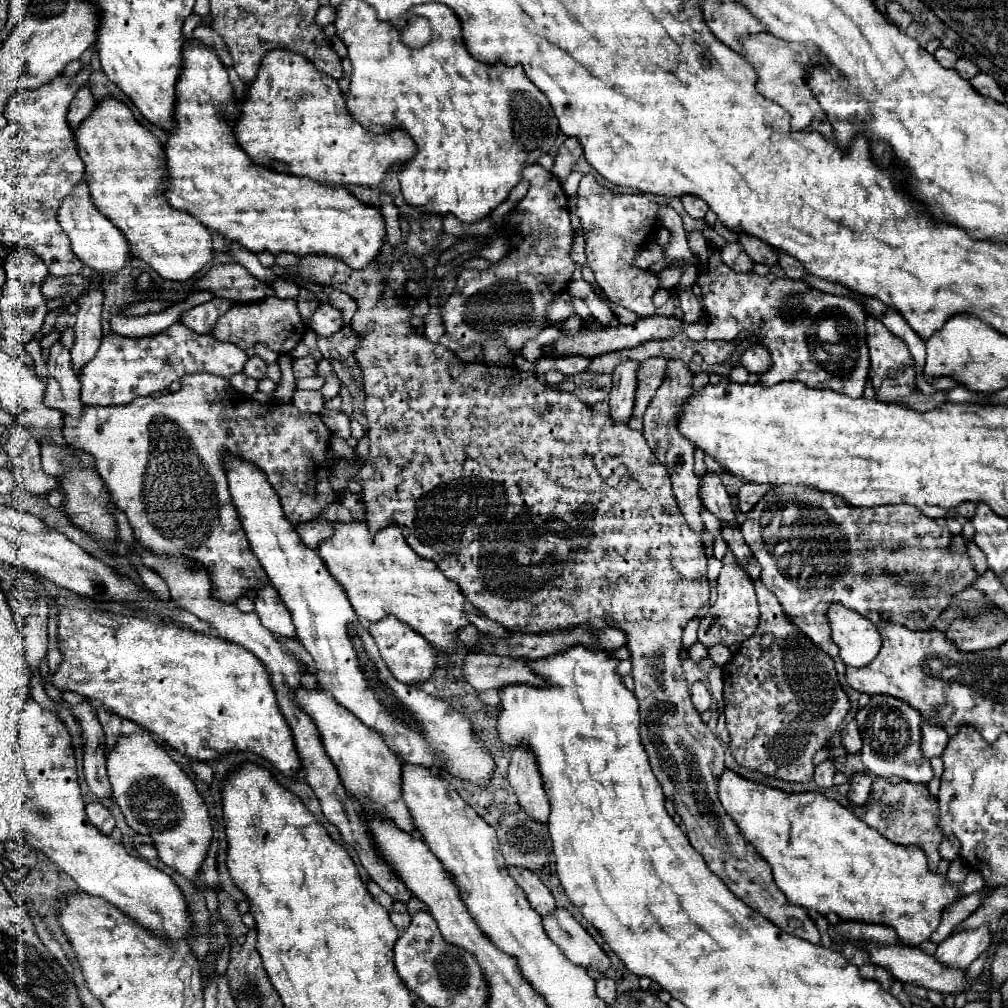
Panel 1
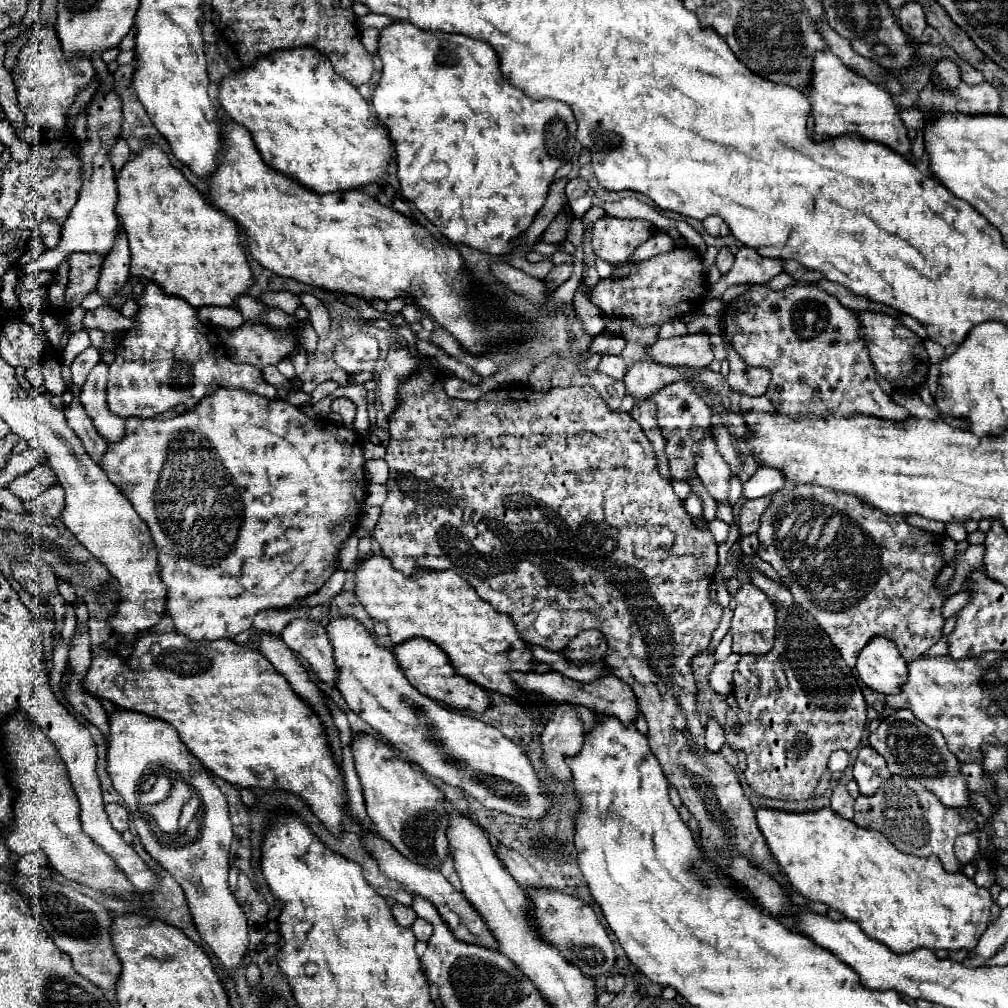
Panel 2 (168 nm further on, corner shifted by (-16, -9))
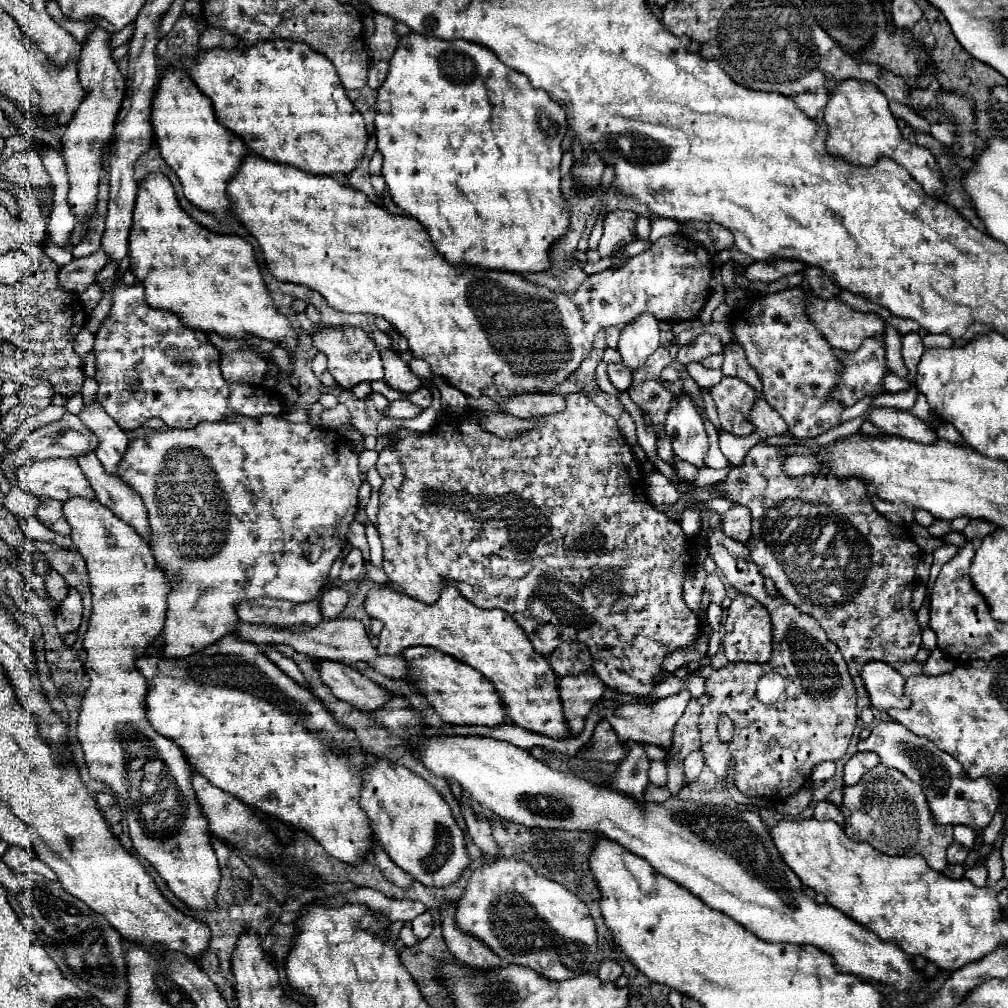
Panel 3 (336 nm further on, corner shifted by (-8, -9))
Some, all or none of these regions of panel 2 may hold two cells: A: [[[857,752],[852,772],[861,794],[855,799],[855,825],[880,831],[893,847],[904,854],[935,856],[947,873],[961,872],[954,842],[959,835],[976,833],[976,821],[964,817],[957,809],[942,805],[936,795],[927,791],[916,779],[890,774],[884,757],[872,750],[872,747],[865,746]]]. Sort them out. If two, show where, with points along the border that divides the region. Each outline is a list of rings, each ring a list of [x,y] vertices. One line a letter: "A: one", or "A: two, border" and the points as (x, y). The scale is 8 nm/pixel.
A: two, border (891, 774), (872, 794), (860, 794)

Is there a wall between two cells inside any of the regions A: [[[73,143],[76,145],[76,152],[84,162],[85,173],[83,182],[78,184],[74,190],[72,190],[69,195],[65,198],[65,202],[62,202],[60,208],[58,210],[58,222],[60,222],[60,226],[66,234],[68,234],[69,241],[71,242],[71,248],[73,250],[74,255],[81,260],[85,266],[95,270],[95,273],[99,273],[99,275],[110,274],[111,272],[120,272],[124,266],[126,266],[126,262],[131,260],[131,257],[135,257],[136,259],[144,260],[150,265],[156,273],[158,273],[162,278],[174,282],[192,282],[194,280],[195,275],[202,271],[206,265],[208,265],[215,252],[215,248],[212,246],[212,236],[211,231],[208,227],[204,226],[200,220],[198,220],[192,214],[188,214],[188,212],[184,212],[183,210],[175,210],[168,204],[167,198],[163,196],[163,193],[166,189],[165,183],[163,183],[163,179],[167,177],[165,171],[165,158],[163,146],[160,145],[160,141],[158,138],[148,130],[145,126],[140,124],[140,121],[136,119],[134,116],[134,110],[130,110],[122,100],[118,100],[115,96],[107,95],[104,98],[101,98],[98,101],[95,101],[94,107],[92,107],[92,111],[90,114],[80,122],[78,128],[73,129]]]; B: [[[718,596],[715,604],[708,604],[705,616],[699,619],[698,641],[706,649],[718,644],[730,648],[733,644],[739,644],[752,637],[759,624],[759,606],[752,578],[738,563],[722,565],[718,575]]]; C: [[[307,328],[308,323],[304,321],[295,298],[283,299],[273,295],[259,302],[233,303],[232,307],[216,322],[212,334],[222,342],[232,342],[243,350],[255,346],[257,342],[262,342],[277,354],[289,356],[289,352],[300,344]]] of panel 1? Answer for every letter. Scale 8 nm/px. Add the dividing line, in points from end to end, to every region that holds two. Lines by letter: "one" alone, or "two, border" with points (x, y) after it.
A: two, border (84, 180), (89, 200), (123, 234), (127, 240), (131, 256)
B: one
C: one

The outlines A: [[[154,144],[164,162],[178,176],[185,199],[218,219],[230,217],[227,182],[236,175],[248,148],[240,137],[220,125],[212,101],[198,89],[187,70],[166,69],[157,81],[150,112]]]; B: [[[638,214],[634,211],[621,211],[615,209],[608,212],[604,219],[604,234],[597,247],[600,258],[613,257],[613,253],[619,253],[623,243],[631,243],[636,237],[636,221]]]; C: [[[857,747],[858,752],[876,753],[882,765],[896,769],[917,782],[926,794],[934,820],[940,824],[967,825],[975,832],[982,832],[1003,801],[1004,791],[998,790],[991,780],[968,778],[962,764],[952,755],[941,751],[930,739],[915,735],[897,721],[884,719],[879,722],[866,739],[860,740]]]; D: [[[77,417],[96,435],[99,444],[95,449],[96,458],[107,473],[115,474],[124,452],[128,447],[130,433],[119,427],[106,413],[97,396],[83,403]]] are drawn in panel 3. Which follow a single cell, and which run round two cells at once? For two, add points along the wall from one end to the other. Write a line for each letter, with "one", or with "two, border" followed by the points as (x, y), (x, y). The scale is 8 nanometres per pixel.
A: one
B: one
C: one
D: one

